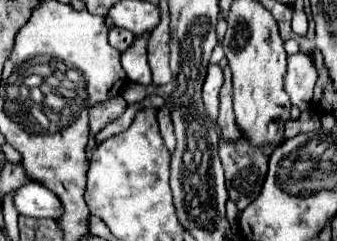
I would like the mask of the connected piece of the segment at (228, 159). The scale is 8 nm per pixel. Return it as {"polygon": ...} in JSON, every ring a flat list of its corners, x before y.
{"polygon":[[245,139,235,143,221,141,219,157,225,167,229,199,243,211,257,195,267,175,267,161,273,147,251,147]]}

